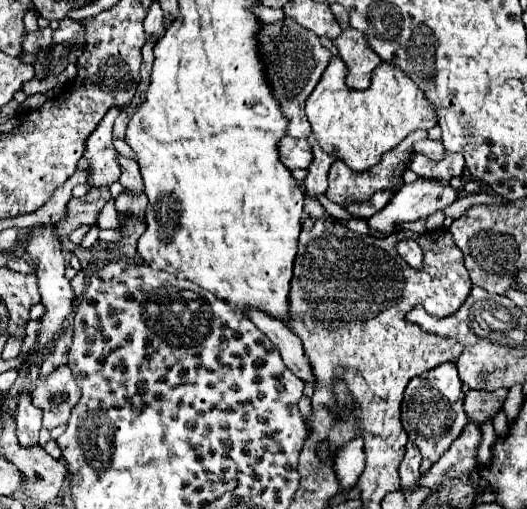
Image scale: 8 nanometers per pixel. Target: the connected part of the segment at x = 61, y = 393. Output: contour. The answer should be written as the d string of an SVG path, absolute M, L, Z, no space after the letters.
M61 364L45 380L37 380L31 396L35 406L43 408L43 426L53 430L55 422L65 424L69 420L69 412L79 402L81 390L71 376L71 370Z

